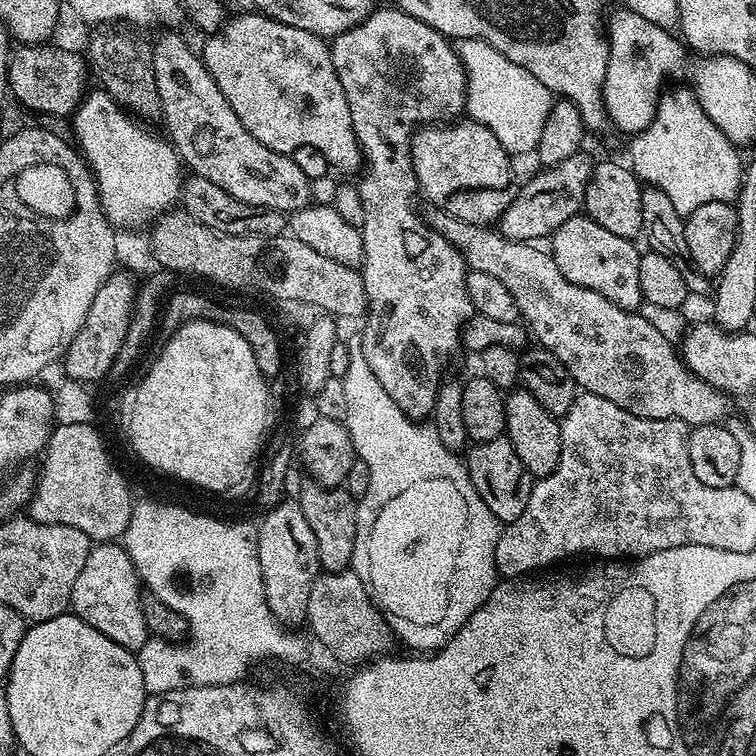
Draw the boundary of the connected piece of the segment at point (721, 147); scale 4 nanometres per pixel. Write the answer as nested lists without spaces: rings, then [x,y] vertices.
[[[684,100],[680,106],[672,108],[672,102],[668,102],[668,110],[662,110],[658,122],[654,122],[654,128],[647,128],[645,132],[635,133],[632,140],[632,160],[630,167],[636,174],[637,180],[647,182],[651,187],[662,190],[670,202],[674,202],[674,210],[678,210],[680,216],[688,216],[706,202],[726,202],[732,204],[739,197],[742,183],[742,163],[735,156],[734,146],[722,134],[710,118],[704,116],[702,106],[696,100]]]

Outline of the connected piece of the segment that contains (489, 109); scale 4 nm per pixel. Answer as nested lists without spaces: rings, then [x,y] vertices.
[[[459,41],[458,55],[464,76],[468,79],[467,115],[485,124],[513,157],[519,158],[523,152],[531,153],[537,147],[548,111],[553,106],[552,93],[542,86],[542,82],[538,82],[538,78],[531,76],[522,66],[510,62],[486,42]]]

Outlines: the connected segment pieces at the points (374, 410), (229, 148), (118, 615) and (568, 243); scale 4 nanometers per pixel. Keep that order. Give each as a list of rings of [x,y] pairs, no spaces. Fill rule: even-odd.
[[[359,342],[350,343],[350,354],[353,356],[350,370],[346,370],[346,374],[342,377],[346,386],[346,423],[358,459],[366,462],[366,466],[370,470],[372,492],[366,492],[366,495],[396,496],[396,500],[392,500],[392,504],[388,504],[388,508],[384,508],[384,512],[380,512],[380,520],[372,520],[372,524],[364,524],[364,528],[359,528],[360,544],[354,542],[354,554],[350,568],[364,583],[368,597],[372,599],[377,610],[383,614],[384,621],[391,626],[392,635],[399,643],[401,640],[402,643],[416,648],[412,650],[436,650],[451,640],[452,635],[470,618],[470,614],[474,614],[474,610],[478,606],[482,606],[482,602],[486,602],[486,598],[490,598],[492,589],[496,587],[498,583],[496,547],[502,525],[499,520],[494,518],[494,514],[490,514],[486,502],[482,502],[482,498],[478,498],[478,490],[474,490],[474,482],[470,482],[470,474],[465,461],[457,453],[442,446],[436,429],[432,427],[431,423],[411,420],[406,413],[398,410],[398,402],[394,402],[394,398],[390,398],[390,394],[386,394],[386,390],[382,390],[382,382],[378,382],[378,378],[374,378],[374,370],[370,370],[370,366],[366,366],[363,358],[364,351]]]
[[[176,30],[161,31],[164,33],[156,41],[153,39],[150,47],[154,82],[158,82],[160,116],[164,120],[163,131],[179,154],[183,167],[193,176],[201,176],[206,178],[206,182],[214,182],[214,186],[226,190],[230,198],[238,198],[238,202],[246,202],[250,206],[266,206],[285,214],[308,207],[312,199],[312,185],[306,174],[302,174],[302,170],[294,166],[291,155],[262,146],[262,142],[258,142],[258,138],[254,138],[254,134],[250,134],[250,130],[242,126],[238,114],[234,114],[230,102],[226,102],[226,94],[218,90],[218,82],[210,74],[197,49],[195,52],[178,33],[172,31]]]
[[[102,542],[93,547],[74,582],[70,608],[80,620],[105,634],[112,642],[128,651],[139,652],[150,640],[139,600],[142,588],[138,584],[139,573],[133,566],[131,555],[120,546],[116,542]]]
[[[579,214],[563,222],[552,233],[550,243],[558,270],[571,284],[594,290],[619,308],[636,310],[641,307],[638,266],[642,252],[635,248],[637,245],[633,241],[618,238],[618,234],[610,234],[610,230],[598,226],[598,222],[591,220],[587,214]]]

